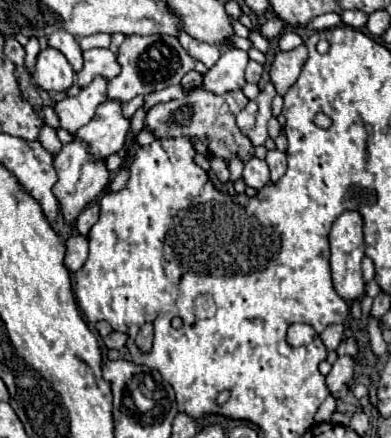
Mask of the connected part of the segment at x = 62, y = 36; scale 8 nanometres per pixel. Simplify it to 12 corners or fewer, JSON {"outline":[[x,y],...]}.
{"outline":[[54,31],[46,45],[62,51],[74,71],[82,69],[82,49],[68,31]]}

